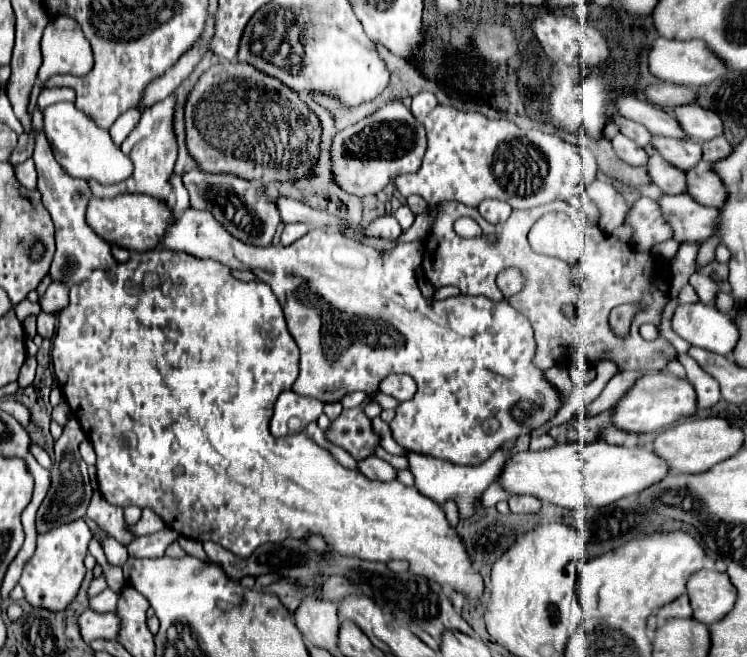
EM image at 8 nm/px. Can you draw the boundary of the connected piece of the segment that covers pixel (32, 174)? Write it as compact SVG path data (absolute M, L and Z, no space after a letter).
M25 160L23 164L15 166L15 174L17 174L17 180L21 182L21 186L25 186L27 190L35 190L37 188L37 172L35 172L35 166L33 166L33 160Z

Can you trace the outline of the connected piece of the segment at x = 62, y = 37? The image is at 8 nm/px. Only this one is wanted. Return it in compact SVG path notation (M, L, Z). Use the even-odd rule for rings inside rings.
M65 14L49 16L49 24L41 38L43 64L39 68L39 82L53 74L83 76L93 68L93 52L83 36L79 24Z

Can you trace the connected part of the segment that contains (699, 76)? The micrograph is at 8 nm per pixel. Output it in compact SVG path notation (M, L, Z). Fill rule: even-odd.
M657 38L653 40L649 52L647 52L647 66L649 66L649 72L659 78L659 80L669 80L673 84L683 84L683 86L689 86L689 88L699 88L699 86L705 86L709 82L713 82L715 78L723 76L727 70L723 66L723 62L713 56L707 46L693 38L693 40L687 40L687 42L679 42L679 40L673 40L673 38Z

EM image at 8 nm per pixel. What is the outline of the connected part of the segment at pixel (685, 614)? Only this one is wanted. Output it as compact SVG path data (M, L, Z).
M687 594L675 598L671 604L665 604L663 608L657 610L657 620L665 622L669 618L689 618L691 616L691 608L689 608L689 598Z

